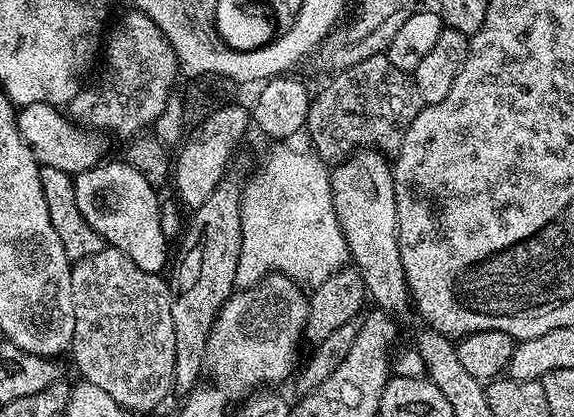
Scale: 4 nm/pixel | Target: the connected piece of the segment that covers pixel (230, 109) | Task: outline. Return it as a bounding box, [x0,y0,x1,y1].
[173,102,252,210]

